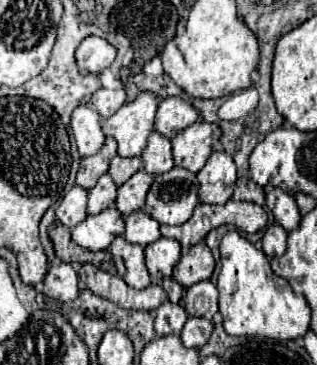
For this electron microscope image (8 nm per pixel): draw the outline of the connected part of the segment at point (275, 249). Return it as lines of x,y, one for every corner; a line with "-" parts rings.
280,224
270,226
264,232
264,238
262,238
262,250
264,250
264,254
268,258
282,256
286,252
286,236
288,236
288,232

